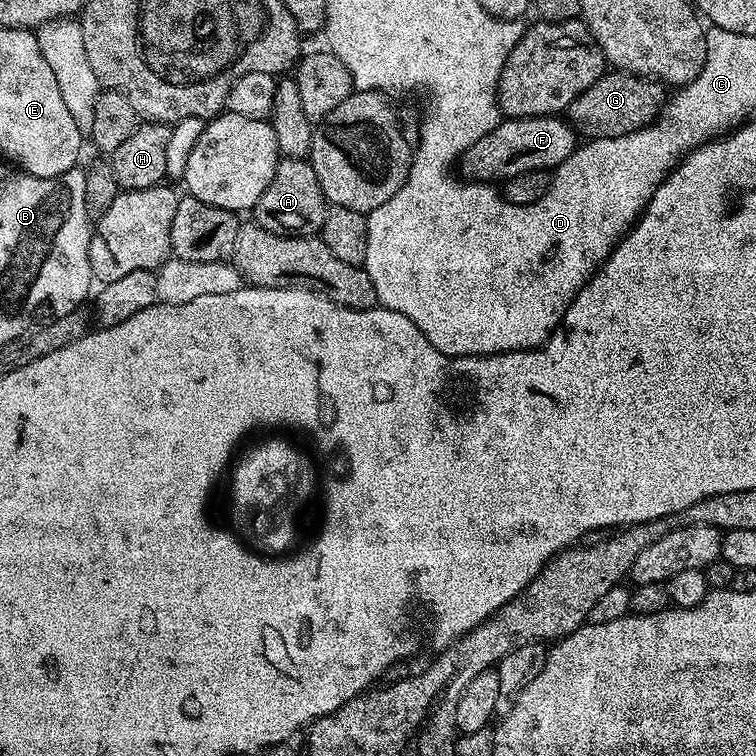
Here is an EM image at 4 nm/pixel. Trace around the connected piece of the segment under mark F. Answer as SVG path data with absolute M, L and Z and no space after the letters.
M556 114L504 118L494 130L478 138L474 146L465 150L458 168L465 177L476 182L503 182L528 170L548 172L559 167L577 149L576 136L577 129Z

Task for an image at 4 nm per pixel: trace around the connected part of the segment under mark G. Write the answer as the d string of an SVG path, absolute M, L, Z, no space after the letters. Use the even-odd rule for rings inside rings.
M619 70L605 71L590 87L582 90L574 102L566 109L569 121L585 137L621 136L645 128L659 117L665 103L665 85L651 76L637 76L635 72ZM584 131L584 132L583 132Z

